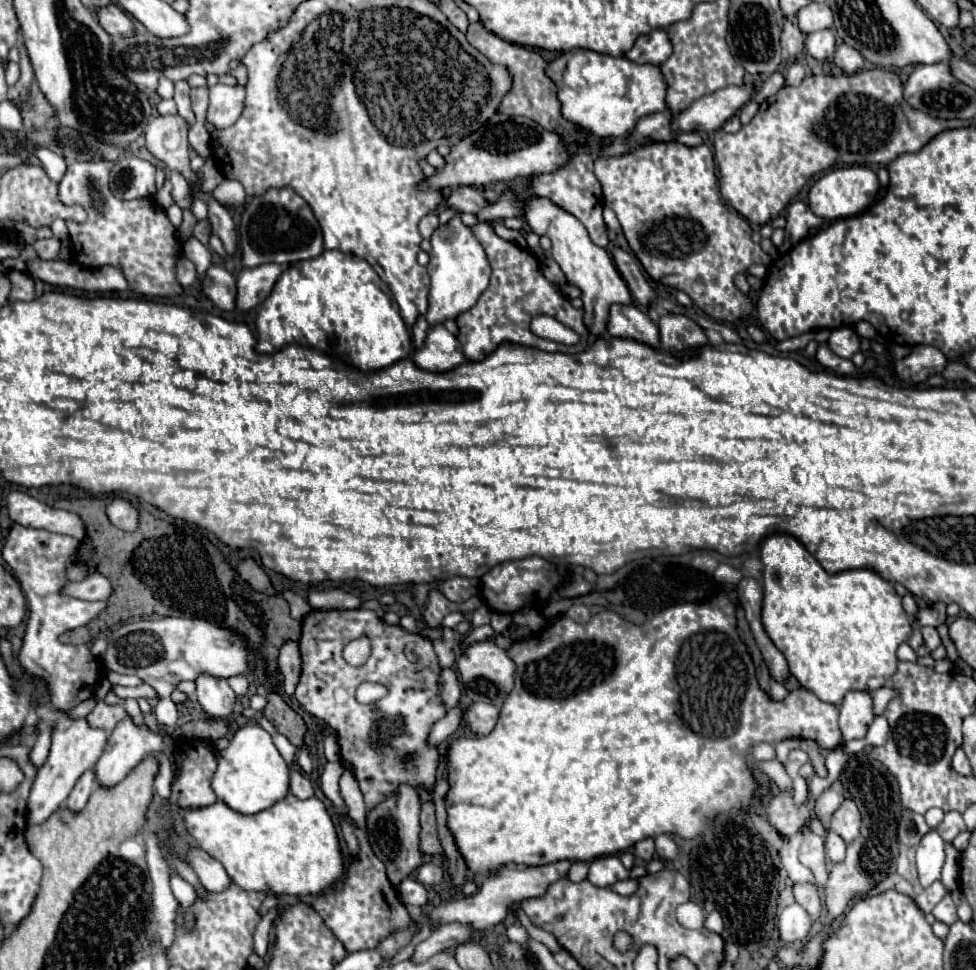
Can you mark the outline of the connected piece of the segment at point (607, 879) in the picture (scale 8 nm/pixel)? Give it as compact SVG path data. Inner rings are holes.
M597 857L589 863L589 875L587 879L597 887L609 887L617 881L623 881L629 877L629 871L623 867L619 857Z

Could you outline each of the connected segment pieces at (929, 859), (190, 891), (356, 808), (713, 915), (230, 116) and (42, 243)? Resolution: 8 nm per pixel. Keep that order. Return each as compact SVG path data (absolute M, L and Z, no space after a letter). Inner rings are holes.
M929 831L923 841L917 845L917 873L919 873L919 883L921 887L929 887L933 881L941 879L941 867L945 861L943 853L943 839L935 833Z
M175 871L171 873L171 891L173 891L173 895L175 895L175 899L187 909L191 903L193 903L193 899L195 899L195 889L193 889L193 885L189 885L185 879L181 879Z
M345 767L339 785L341 785L341 795L343 795L345 803L347 803L349 815L357 821L359 827L365 829L365 815L367 815L367 809L365 809L361 789L359 789L359 783L355 781L355 775L353 775L353 769L351 769L351 767Z
M711 911L711 913L707 913L707 917L705 917L705 927L707 927L709 931L713 931L713 933L721 933L721 929L723 929L721 915L719 915L717 911Z
M217 83L209 89L209 109L207 109L207 123L211 123L215 129L227 129L231 127L241 111L245 101L245 89L241 85L229 87Z
M37 239L33 243L33 247L41 259L45 259L45 261L55 259L55 255L59 251L59 239Z

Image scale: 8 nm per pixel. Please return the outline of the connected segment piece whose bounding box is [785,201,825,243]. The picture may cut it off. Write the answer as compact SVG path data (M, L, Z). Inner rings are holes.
M793 201L787 207L787 227L785 231L791 235L793 243L801 241L803 237L807 237L807 233L815 227L821 227L825 221L821 217L817 217L815 213L811 213L811 209L807 207L807 203L803 201Z

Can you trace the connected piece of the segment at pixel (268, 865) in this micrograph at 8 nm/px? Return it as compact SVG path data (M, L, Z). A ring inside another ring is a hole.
M289 793L255 815L237 813L223 801L215 801L203 809L185 809L181 817L193 841L221 861L231 881L245 891L319 895L343 875L337 831L325 805L317 797L301 801Z

